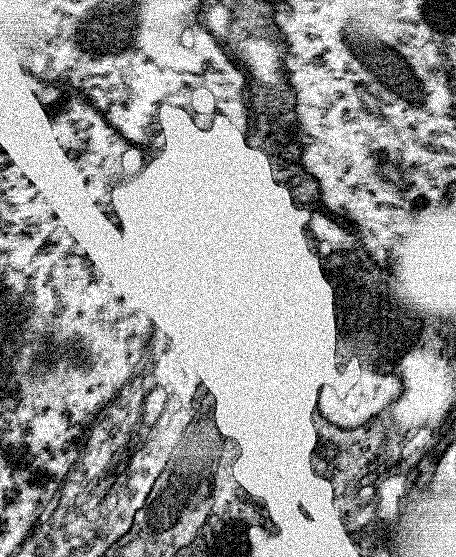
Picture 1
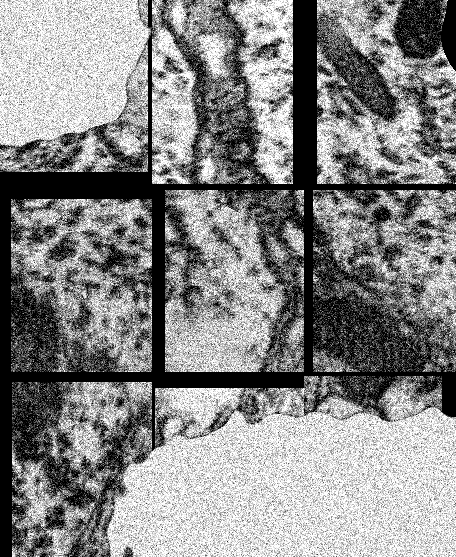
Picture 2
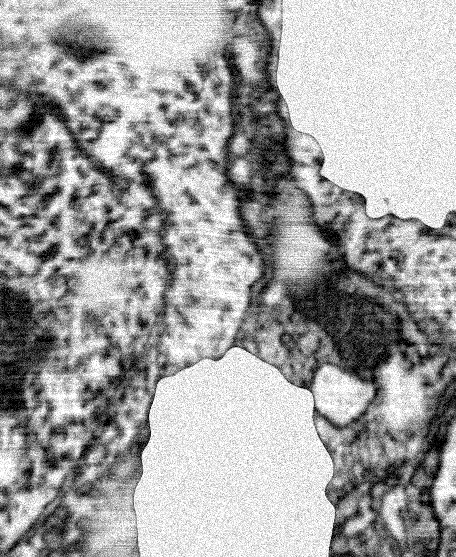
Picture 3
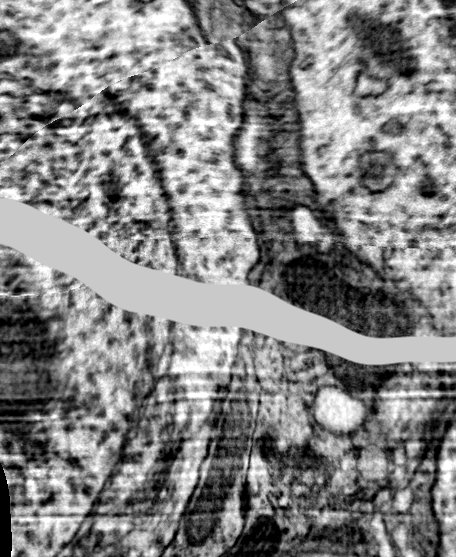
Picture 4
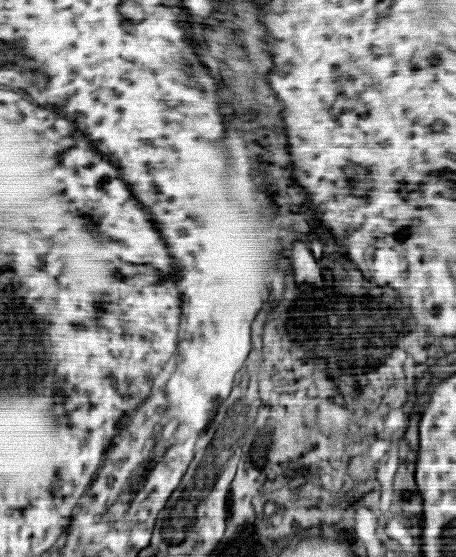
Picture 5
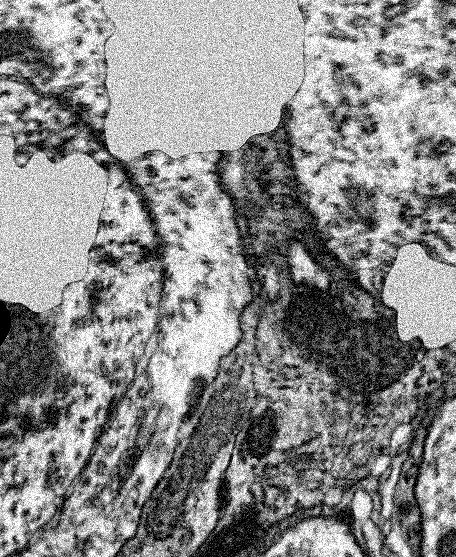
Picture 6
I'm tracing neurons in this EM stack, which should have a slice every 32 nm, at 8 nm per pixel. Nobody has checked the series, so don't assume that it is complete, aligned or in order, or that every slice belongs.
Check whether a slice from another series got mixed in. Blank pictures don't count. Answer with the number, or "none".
none

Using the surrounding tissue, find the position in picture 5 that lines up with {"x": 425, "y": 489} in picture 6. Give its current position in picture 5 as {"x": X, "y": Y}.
{"x": 426, "y": 476}

